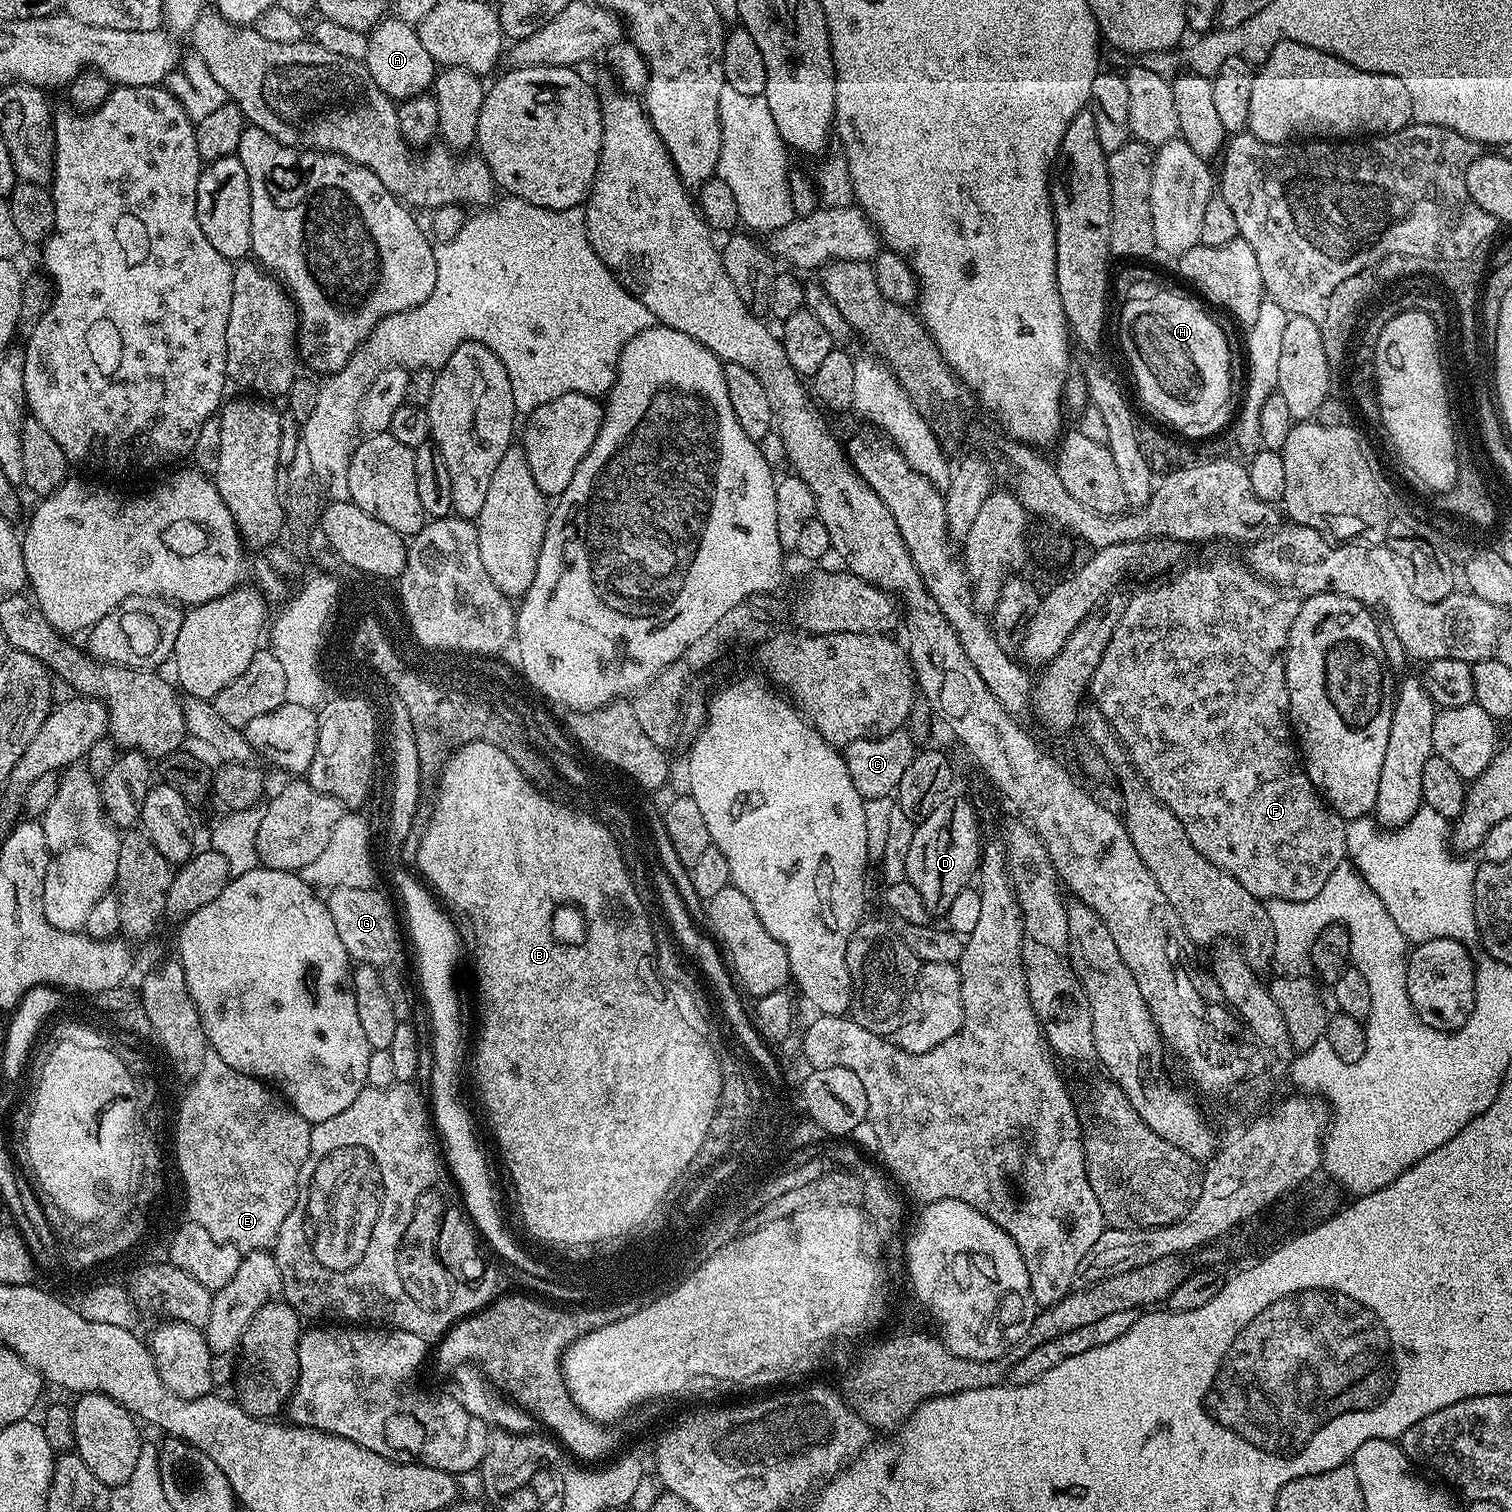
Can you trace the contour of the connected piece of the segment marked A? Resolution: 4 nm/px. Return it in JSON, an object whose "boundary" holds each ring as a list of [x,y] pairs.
{"boundary":[[[385,18],[371,32],[367,33],[368,49],[363,63],[378,82],[378,86],[394,102],[411,100],[414,96],[425,95],[433,87],[438,66],[426,54],[413,25],[395,18]]]}

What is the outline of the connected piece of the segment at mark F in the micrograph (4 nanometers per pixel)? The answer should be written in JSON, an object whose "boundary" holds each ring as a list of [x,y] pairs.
{"boundary":[[[1216,556],[1209,564],[1192,564],[1173,580],[1168,580],[1157,588],[1148,588],[1145,592],[1138,593],[1128,605],[1123,605],[1121,620],[1102,654],[1101,662],[1094,670],[1090,687],[1090,696],[1096,699],[1093,700],[1095,707],[1100,709],[1116,731],[1117,738],[1124,743],[1132,767],[1139,772],[1149,790],[1176,815],[1178,822],[1182,822],[1184,832],[1193,846],[1210,862],[1214,862],[1214,866],[1238,878],[1238,882],[1242,882],[1242,886],[1246,886],[1250,894],[1265,902],[1306,902],[1306,898],[1314,898],[1314,894],[1318,894],[1318,890],[1326,886],[1326,878],[1334,874],[1338,865],[1345,863],[1348,851],[1347,823],[1337,812],[1325,805],[1320,793],[1310,782],[1294,743],[1294,729],[1290,723],[1284,651],[1290,638],[1290,626],[1294,626],[1294,618],[1300,605],[1301,601],[1295,595],[1261,580],[1243,559],[1231,560],[1228,556]]]}

